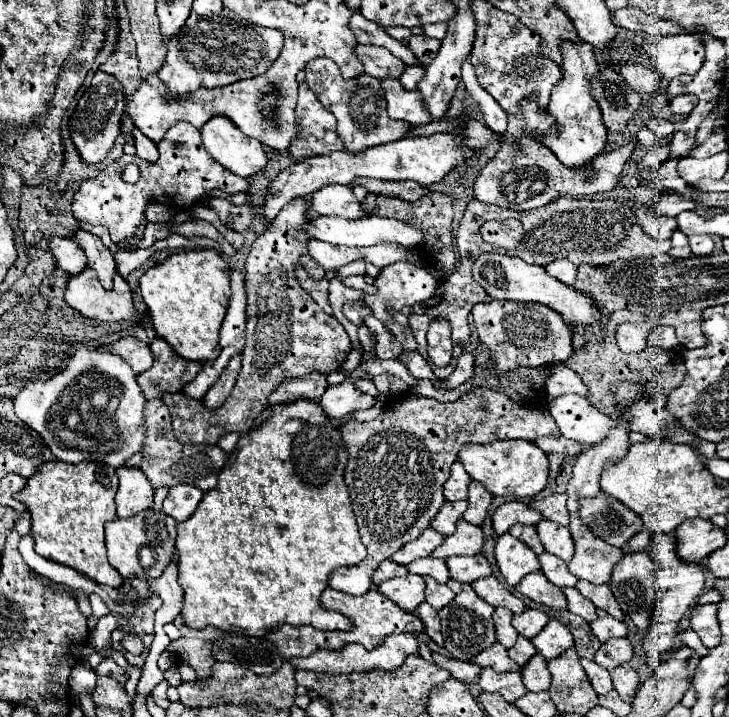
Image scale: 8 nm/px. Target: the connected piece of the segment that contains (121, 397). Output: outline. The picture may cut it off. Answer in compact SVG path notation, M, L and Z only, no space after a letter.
M79 346L75 356L71 358L69 366L45 382L29 382L13 400L17 418L35 430L49 450L61 462L105 462L113 468L121 468L127 458L141 450L141 442L145 438L145 396L135 380L135 374L129 370L129 364L121 362L115 354L105 354L101 350L87 350Z

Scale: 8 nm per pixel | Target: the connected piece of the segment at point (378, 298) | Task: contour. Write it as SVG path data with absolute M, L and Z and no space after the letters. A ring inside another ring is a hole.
M397 262L379 272L375 286L377 294L365 294L365 304L371 306L375 318L389 322L393 320L393 316L387 312L389 306L399 310L409 302L427 300L435 292L437 280L423 266Z

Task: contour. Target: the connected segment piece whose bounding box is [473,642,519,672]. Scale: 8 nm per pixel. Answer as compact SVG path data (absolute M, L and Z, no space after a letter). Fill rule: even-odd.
M495 642L491 648L483 650L479 656L473 658L473 662L481 668L493 668L495 672L519 672L519 666L507 656L507 650Z

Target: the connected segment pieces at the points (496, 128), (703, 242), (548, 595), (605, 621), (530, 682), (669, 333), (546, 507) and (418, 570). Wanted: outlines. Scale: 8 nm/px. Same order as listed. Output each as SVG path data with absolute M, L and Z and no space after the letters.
M465 62L461 78L463 78L463 84L465 84L467 92L473 96L473 100L479 104L479 108L481 108L481 112L483 112L483 124L485 124L495 136L501 136L501 134L507 130L507 112L493 100L493 96L489 96L489 94L479 86L471 62Z
M707 234L691 236L691 238L689 238L689 244L691 244L691 252L693 252L695 256L707 256L707 254L711 254L711 250L713 250L713 240L711 240L711 236L707 236Z
M531 572L527 574L517 586L515 586L517 592L521 592L523 596L539 602L539 604L545 604L549 608L567 608L567 602L563 598L563 592L561 588L553 586L545 574L541 572Z
M597 610L597 620L589 624L591 632L597 636L599 642L607 642L611 636L625 636L627 628L623 622L609 616L605 610Z
M535 654L525 666L521 666L523 684L529 692L543 692L551 686L551 674L547 670L547 660L541 654Z
M657 326L649 332L647 336L649 344L651 346L661 346L661 348L667 348L667 350L673 350L679 346L679 340L675 336L675 328L673 326Z
M551 494L543 500L531 500L529 508L541 512L545 520L553 520L561 526L569 526L569 510L565 502L567 502L567 494Z
M433 556L419 558L413 564L407 564L407 572L409 574L419 574L419 576L427 574L441 584L445 584L449 580L449 570L447 570L445 560L439 560L439 558L433 558Z

